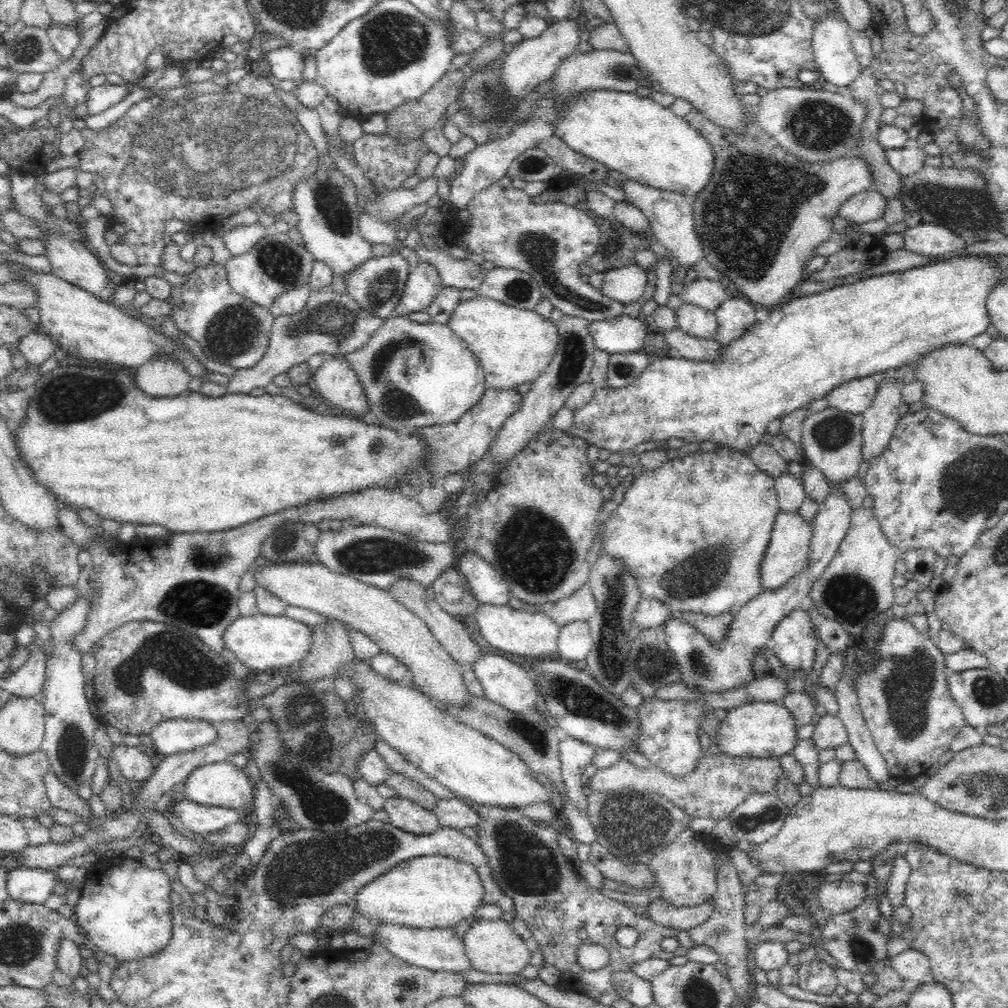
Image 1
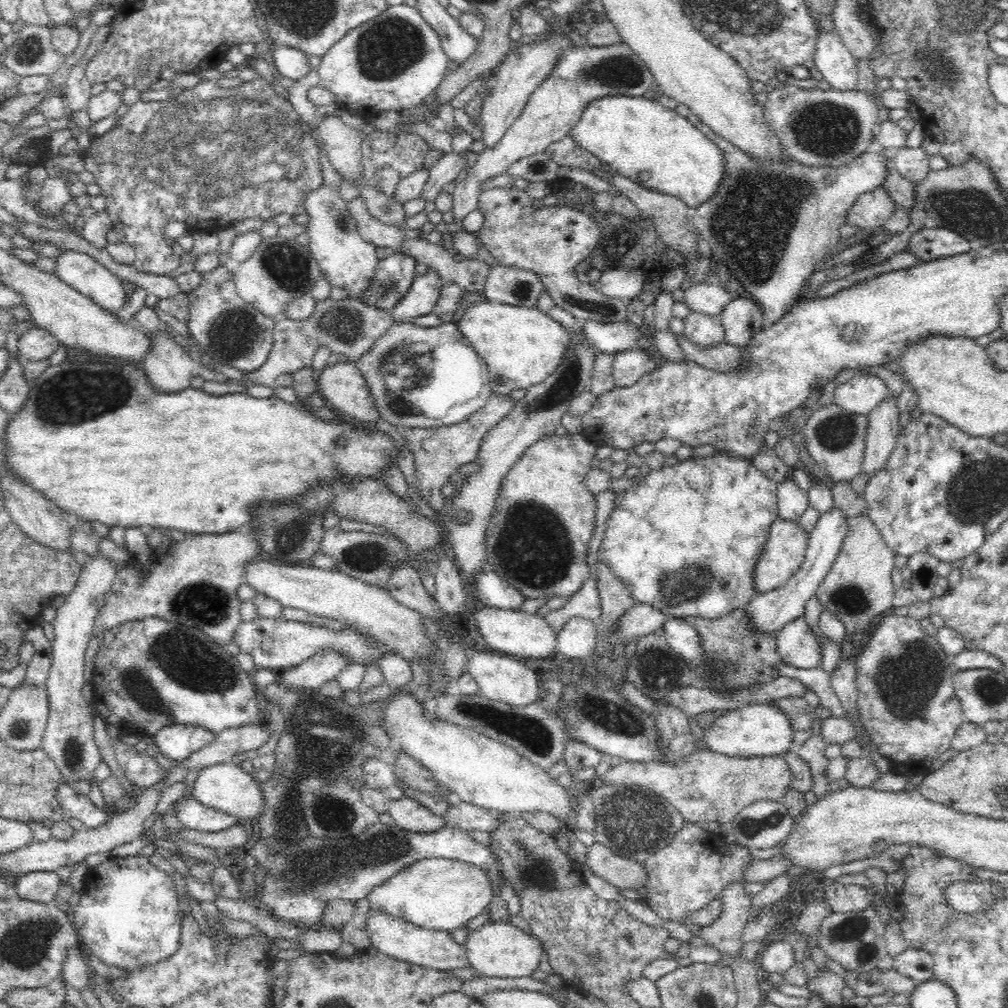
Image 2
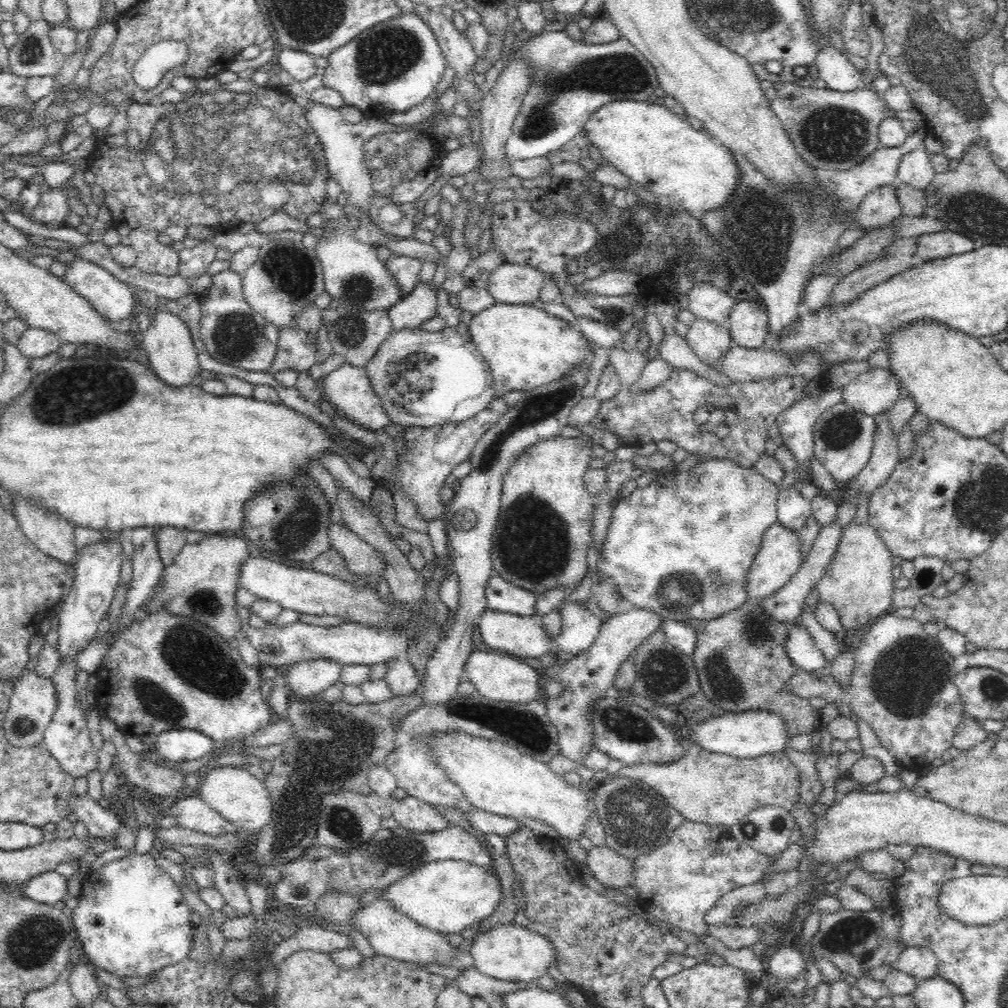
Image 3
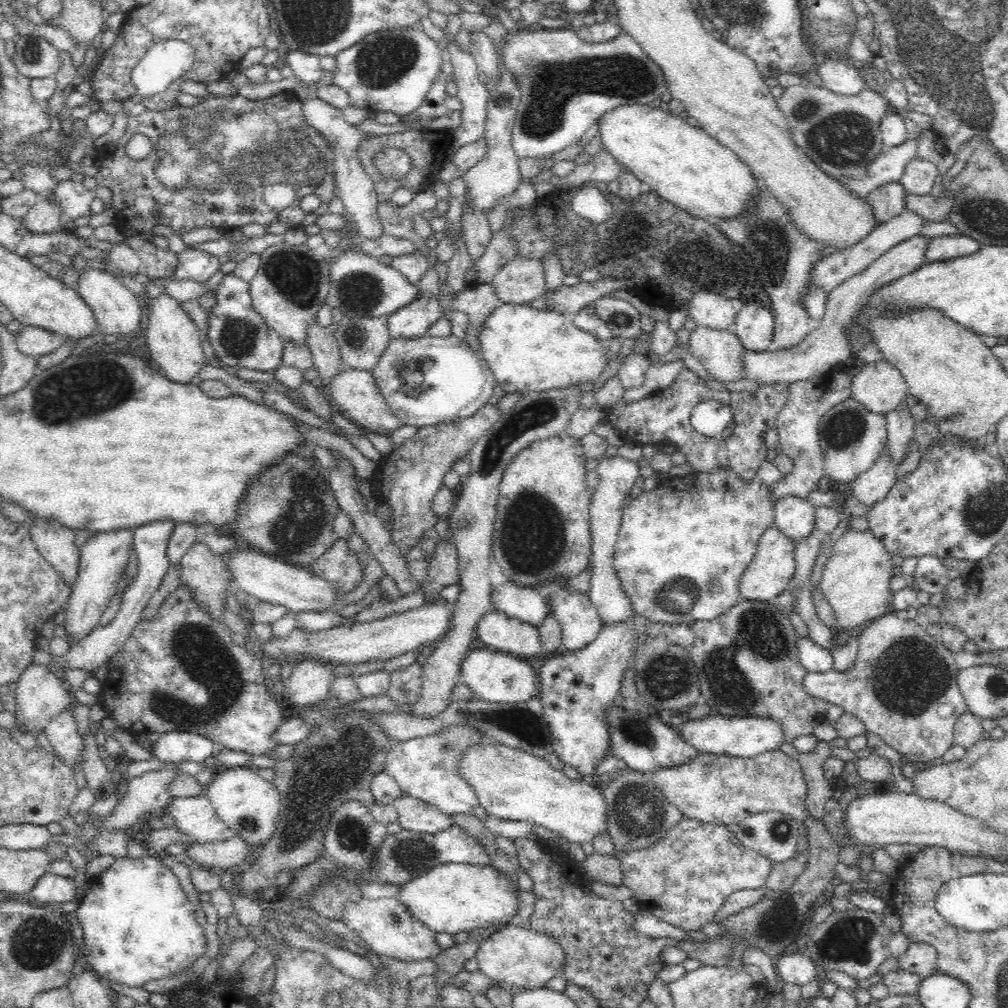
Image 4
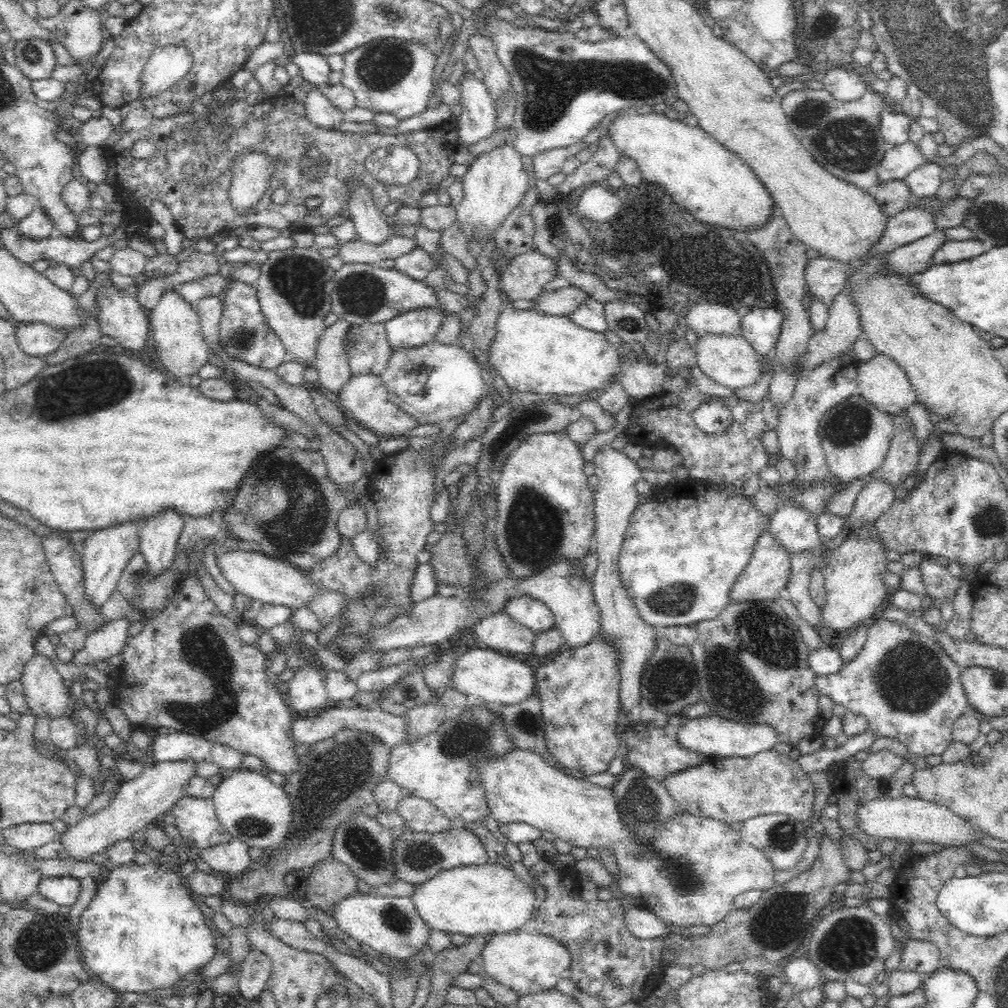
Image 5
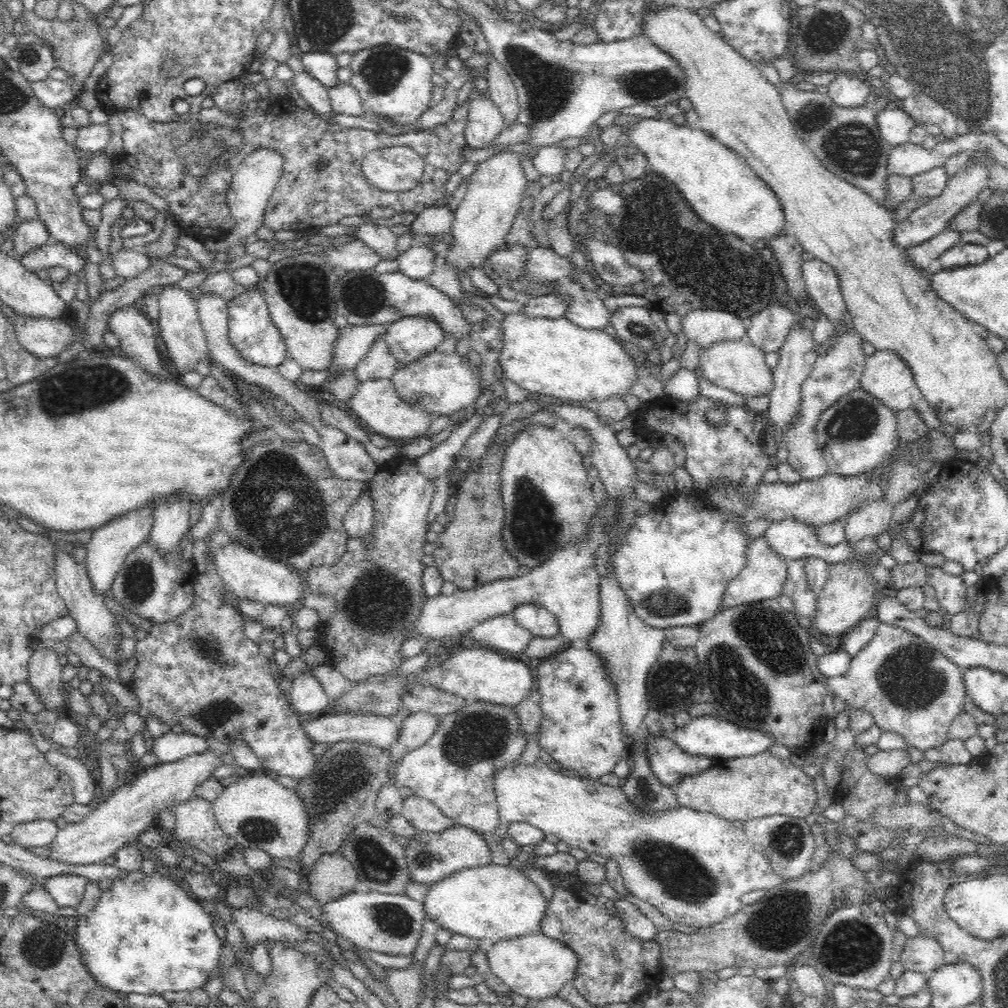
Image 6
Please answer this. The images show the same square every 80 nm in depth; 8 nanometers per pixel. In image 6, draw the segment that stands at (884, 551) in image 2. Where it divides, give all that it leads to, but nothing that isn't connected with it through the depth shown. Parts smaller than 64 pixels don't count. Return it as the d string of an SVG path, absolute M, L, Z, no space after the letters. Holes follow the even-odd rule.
M838 561L836 564L829 565L827 582L817 597L814 617L805 623L806 627L811 633L824 637L844 637L859 623L873 615L876 609L874 582L874 577L869 574L868 569L858 563Z

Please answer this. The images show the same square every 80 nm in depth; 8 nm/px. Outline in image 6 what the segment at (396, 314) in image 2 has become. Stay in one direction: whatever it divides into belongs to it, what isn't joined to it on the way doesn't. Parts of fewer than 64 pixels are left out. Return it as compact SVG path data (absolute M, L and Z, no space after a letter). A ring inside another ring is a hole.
M409 316L393 322L384 337L398 366L407 367L436 351L445 336L434 319Z

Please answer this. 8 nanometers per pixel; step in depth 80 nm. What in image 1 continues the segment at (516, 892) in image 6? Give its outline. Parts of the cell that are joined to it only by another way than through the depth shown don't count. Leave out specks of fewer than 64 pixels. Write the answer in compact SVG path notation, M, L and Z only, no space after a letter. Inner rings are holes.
M421 856L408 862L398 864L398 867L384 876L368 883L352 901L355 911L367 916L372 923L394 922L412 928L447 928L454 929L458 922L474 916L476 910L486 902L483 880L478 870L470 864L445 856Z

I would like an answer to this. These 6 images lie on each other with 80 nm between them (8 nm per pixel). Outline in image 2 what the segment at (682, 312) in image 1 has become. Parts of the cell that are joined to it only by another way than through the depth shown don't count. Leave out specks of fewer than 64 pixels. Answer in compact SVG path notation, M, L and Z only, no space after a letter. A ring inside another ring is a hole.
M690 311L683 323L685 324L684 337L690 343L698 346L698 349L710 348L726 343L725 330L720 318Z

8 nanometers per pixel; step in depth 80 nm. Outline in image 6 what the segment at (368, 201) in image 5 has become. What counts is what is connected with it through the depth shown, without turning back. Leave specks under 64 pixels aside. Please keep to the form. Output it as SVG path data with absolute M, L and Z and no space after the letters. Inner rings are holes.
M365 223L358 227L358 232L354 236L357 241L361 241L365 246L374 250L380 256L380 261L397 260L402 256L402 253L398 251L397 236L387 225Z

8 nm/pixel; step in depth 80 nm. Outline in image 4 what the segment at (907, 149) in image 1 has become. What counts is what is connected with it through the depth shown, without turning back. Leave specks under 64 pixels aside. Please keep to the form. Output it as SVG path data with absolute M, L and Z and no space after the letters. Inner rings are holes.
M916 157L916 160L912 160L912 164L906 168L906 174L899 182L905 188L905 192L926 196L932 192L938 173L938 168L932 161L928 162Z

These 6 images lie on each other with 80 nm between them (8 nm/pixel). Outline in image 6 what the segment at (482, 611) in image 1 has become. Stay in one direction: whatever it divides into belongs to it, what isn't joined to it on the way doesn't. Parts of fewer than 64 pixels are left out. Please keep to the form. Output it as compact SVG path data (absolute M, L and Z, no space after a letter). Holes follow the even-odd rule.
M512 615L484 620L469 632L470 636L480 644L479 647L486 647L496 652L498 650L512 652L512 654L523 653L533 638L528 630L518 625Z

